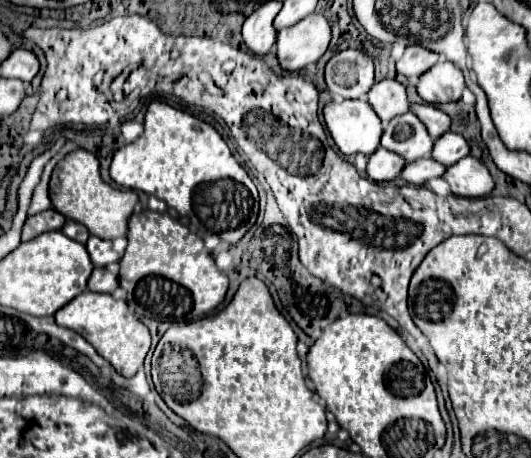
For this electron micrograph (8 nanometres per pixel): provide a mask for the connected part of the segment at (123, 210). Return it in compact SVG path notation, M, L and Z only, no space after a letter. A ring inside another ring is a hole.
M82 148L70 152L56 164L52 172L52 180L50 180L50 198L52 198L52 206L62 216L84 224L90 230L90 234L102 240L104 238L114 240L118 236L126 236L128 218L132 216L132 210L138 202L138 194L134 190L126 190L126 188L116 190L108 186L100 178L96 156Z

